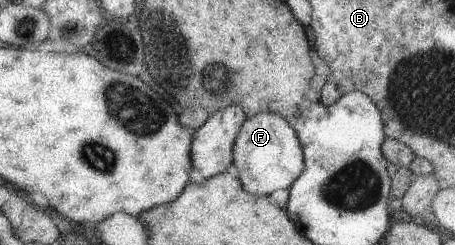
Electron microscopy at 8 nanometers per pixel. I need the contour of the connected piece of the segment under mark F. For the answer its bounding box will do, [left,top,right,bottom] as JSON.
[231,113,303,197]

